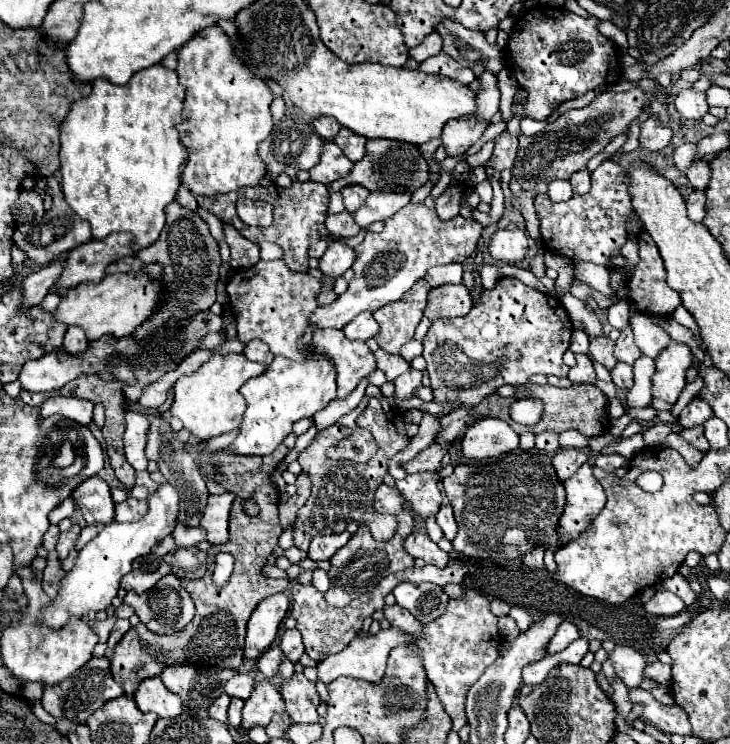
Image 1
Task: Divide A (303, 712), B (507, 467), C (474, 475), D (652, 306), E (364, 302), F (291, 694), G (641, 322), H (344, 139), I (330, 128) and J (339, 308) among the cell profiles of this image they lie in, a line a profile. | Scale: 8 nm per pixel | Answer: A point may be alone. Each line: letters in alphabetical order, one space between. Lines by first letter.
A F
B C
D
E J
G
H
I

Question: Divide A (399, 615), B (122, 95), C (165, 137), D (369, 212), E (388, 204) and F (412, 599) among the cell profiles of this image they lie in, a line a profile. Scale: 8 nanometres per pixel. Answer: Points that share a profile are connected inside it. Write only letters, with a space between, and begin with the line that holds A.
A
B C
D E
F

